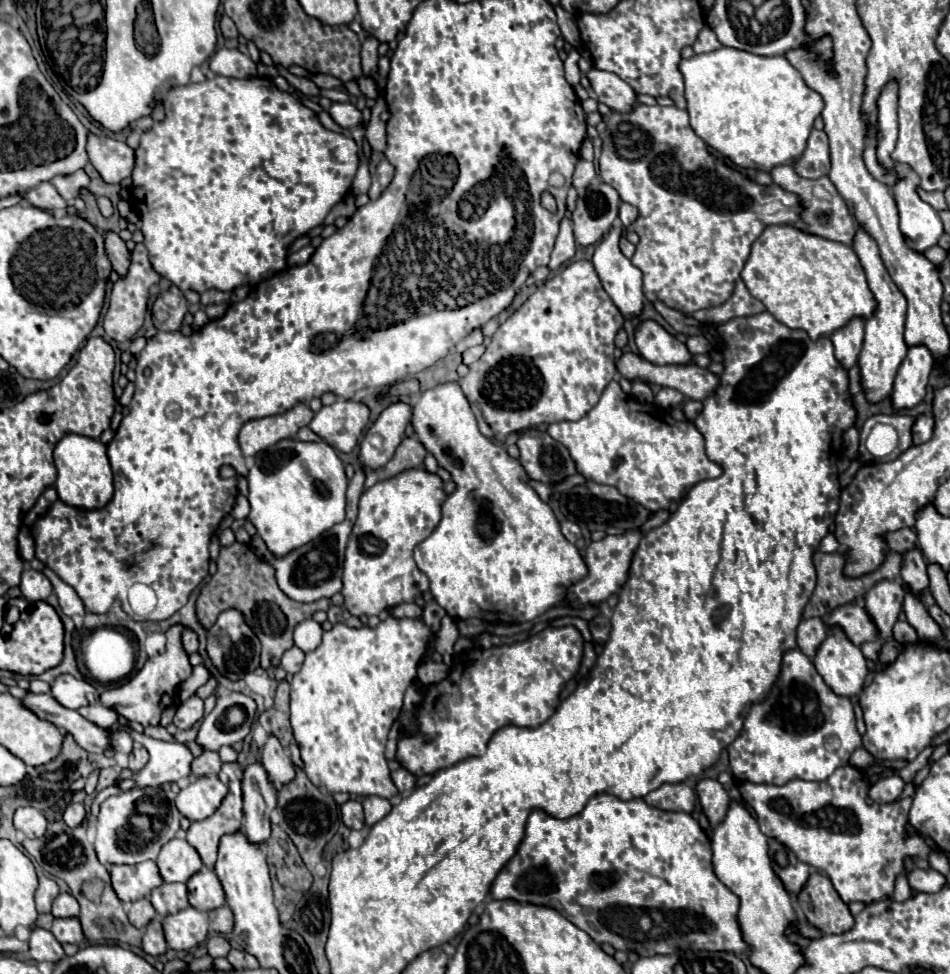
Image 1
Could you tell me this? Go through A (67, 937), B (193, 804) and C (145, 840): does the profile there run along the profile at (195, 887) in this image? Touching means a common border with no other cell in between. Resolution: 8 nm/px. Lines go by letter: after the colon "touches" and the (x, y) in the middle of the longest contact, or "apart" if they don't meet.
A: apart
B: apart
C: apart

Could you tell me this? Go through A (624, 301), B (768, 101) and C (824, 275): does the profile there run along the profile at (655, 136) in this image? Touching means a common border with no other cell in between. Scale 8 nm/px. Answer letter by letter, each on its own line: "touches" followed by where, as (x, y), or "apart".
A: touches (642, 277)
B: touches (695, 131)
C: touches (757, 238)

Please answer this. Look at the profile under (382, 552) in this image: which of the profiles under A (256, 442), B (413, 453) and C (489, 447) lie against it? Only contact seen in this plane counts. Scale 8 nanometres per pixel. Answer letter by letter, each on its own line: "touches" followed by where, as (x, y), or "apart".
A: apart
B: touches (401, 471)
C: touches (425, 539)

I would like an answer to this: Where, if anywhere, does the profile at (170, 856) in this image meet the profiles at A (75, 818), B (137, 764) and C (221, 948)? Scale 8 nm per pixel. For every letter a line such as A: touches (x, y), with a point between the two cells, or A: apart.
A: apart
B: apart
C: apart

